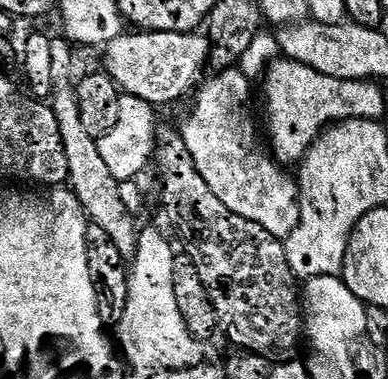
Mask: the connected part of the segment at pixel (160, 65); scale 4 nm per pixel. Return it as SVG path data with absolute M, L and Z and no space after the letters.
M123 32L105 46L104 54L105 73L109 74L119 91L161 108L165 102L174 102L184 97L194 85L199 85L198 77L208 66L210 44L202 32Z

